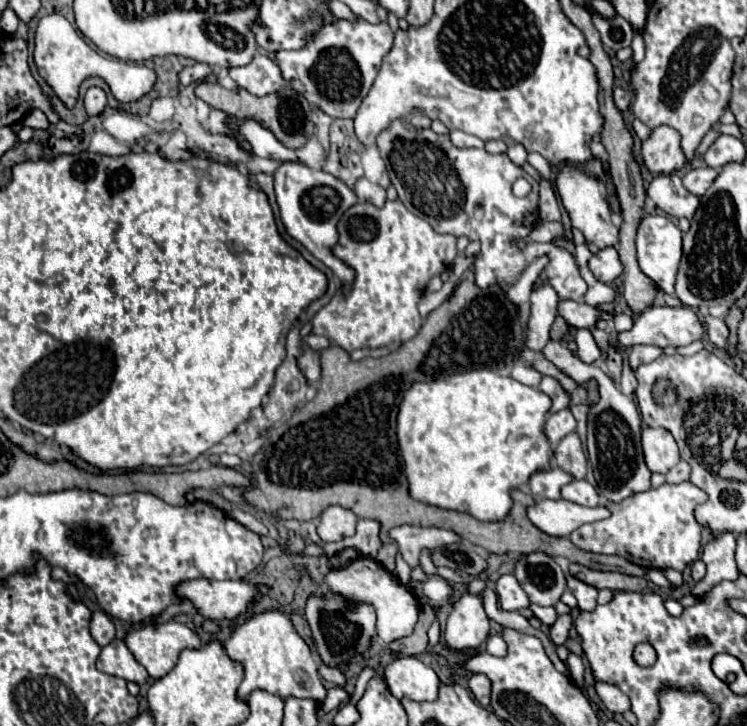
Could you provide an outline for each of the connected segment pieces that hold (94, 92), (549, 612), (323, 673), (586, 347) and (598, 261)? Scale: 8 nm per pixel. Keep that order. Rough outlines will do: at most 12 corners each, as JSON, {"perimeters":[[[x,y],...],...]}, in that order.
{"perimeters":[[[89,88],[85,94],[85,110],[99,116],[107,106],[101,88]],[[531,604],[535,618],[551,626],[557,620],[555,608]],[[319,660],[319,676],[329,684],[343,686],[343,672]],[[587,328],[577,330],[577,356],[583,362],[595,362],[597,344]],[[615,248],[599,250],[589,260],[597,280],[615,282],[623,272]]]}

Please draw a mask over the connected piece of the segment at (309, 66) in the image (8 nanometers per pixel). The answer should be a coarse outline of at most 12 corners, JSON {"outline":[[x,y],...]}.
{"outline":[[335,20],[277,52],[287,84],[353,118],[391,46],[387,22]]}

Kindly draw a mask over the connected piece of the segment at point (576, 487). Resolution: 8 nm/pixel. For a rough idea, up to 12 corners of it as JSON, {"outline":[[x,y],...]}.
{"outline":[[587,480],[563,486],[561,496],[581,506],[597,506],[599,494]]}

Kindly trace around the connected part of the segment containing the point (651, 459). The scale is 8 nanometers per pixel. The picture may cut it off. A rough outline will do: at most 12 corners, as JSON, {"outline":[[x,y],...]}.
{"outline":[[643,426],[643,454],[651,472],[679,462],[665,428]]}

